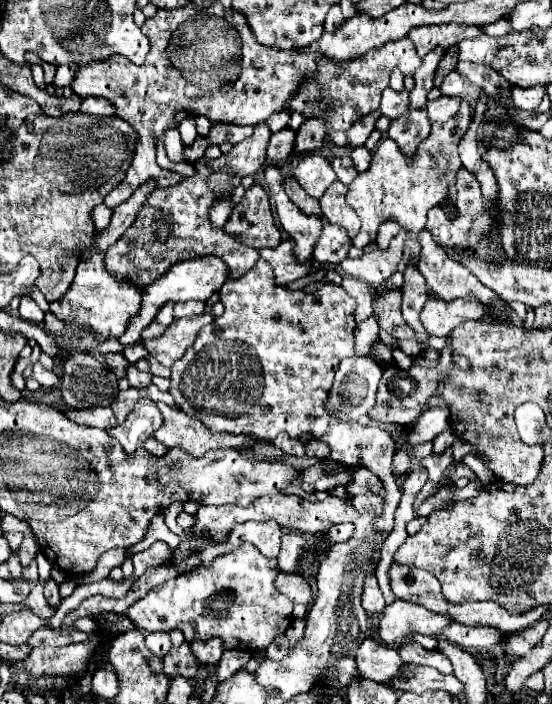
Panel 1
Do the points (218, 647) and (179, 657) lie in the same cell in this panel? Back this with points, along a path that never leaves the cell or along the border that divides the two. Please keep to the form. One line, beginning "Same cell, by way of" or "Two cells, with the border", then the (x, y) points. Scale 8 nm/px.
Two cells, with the border (189, 643), (192, 654), (194, 654), (194, 656), (199, 660), (199, 663)

